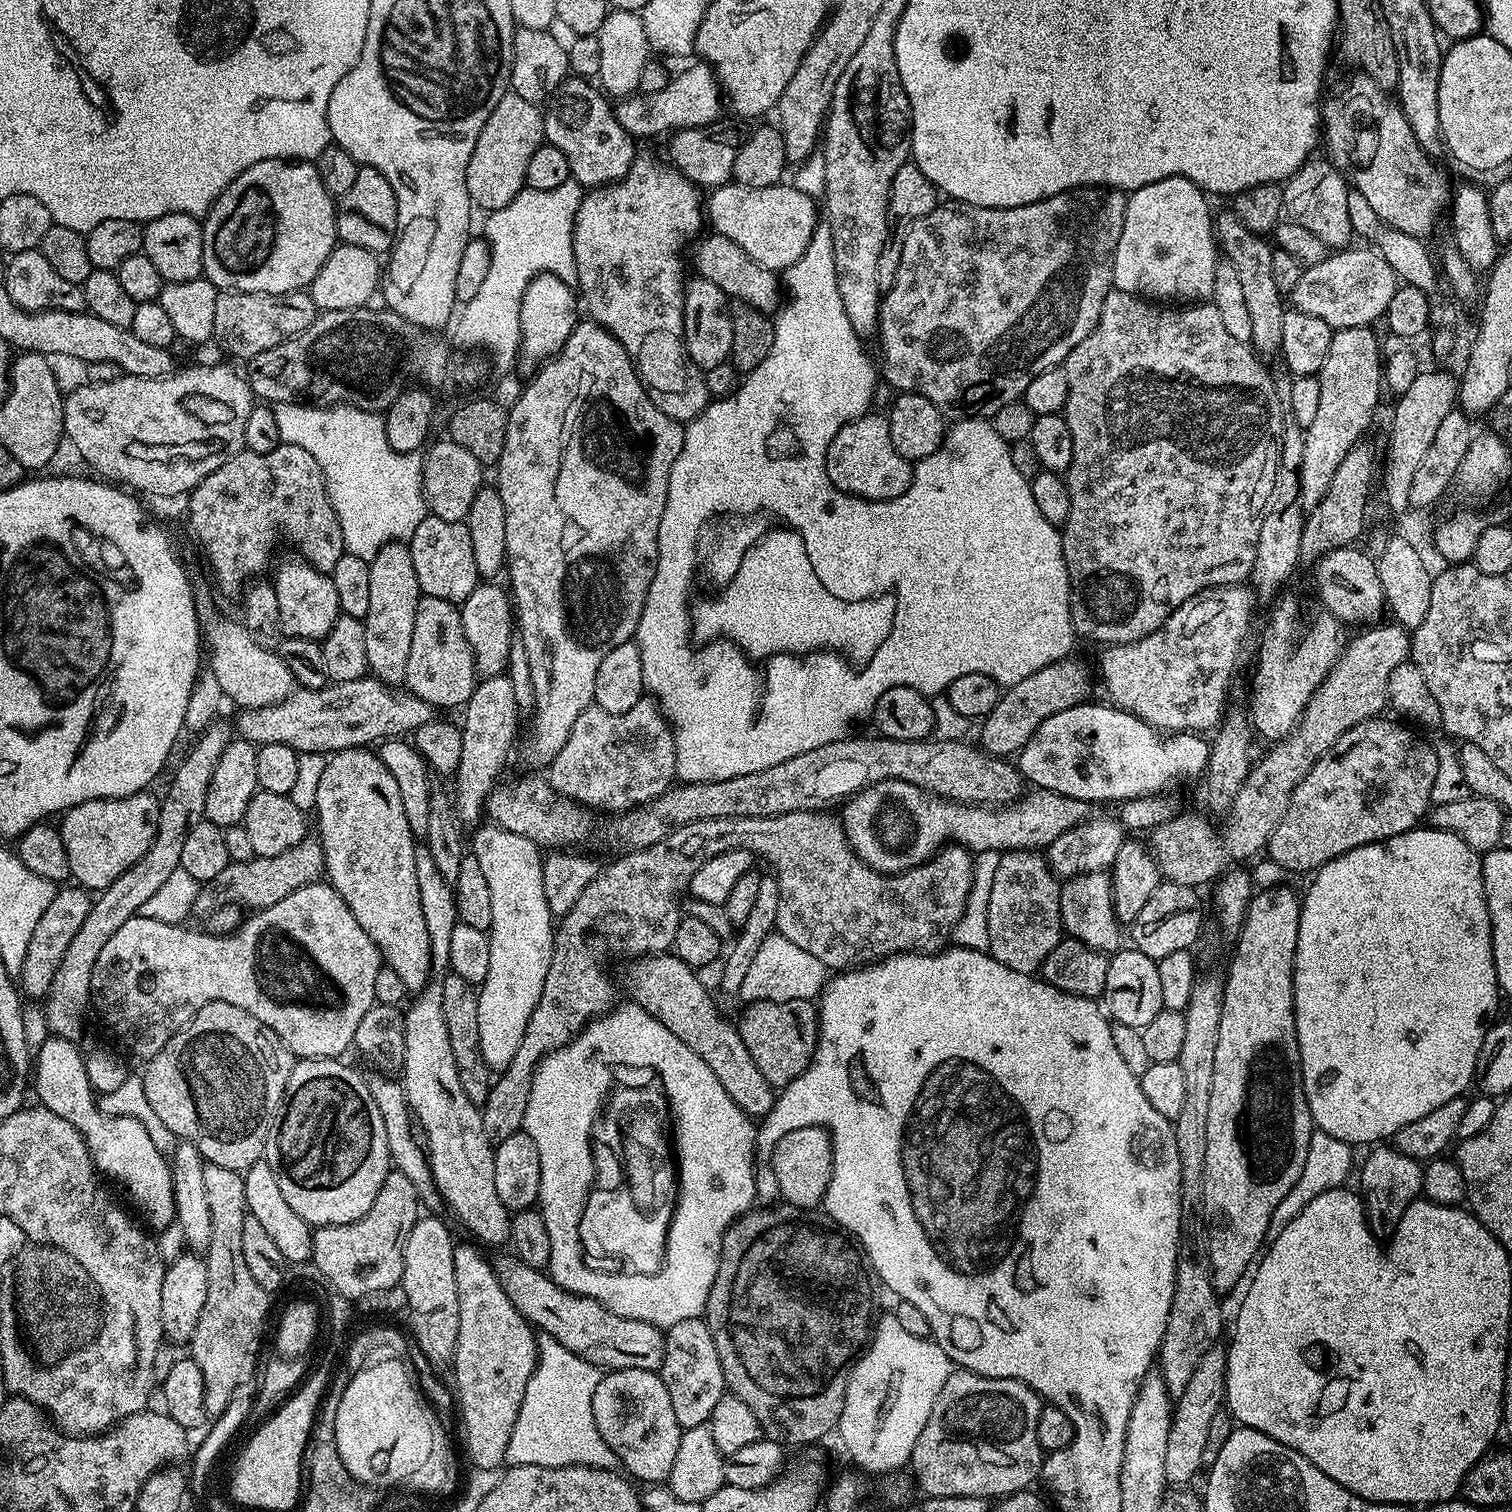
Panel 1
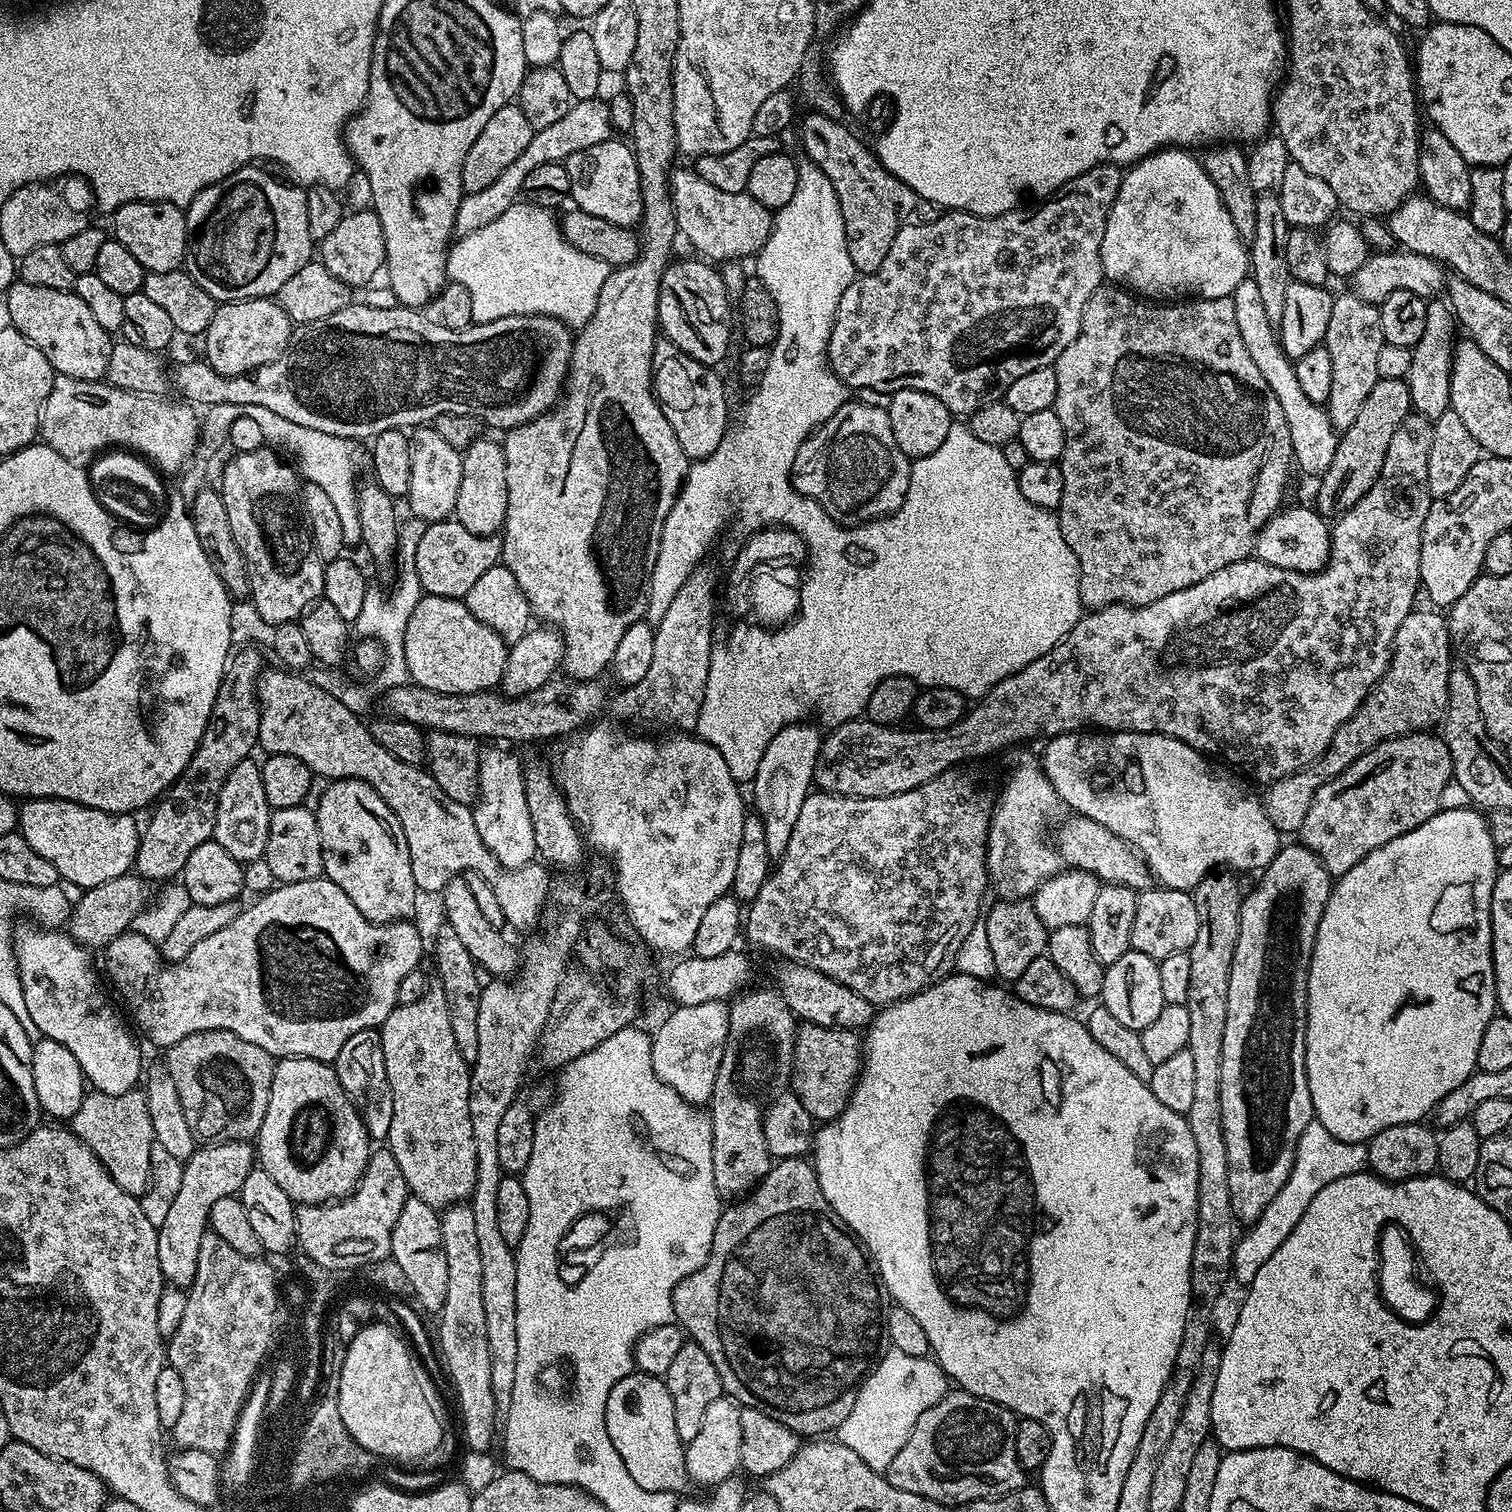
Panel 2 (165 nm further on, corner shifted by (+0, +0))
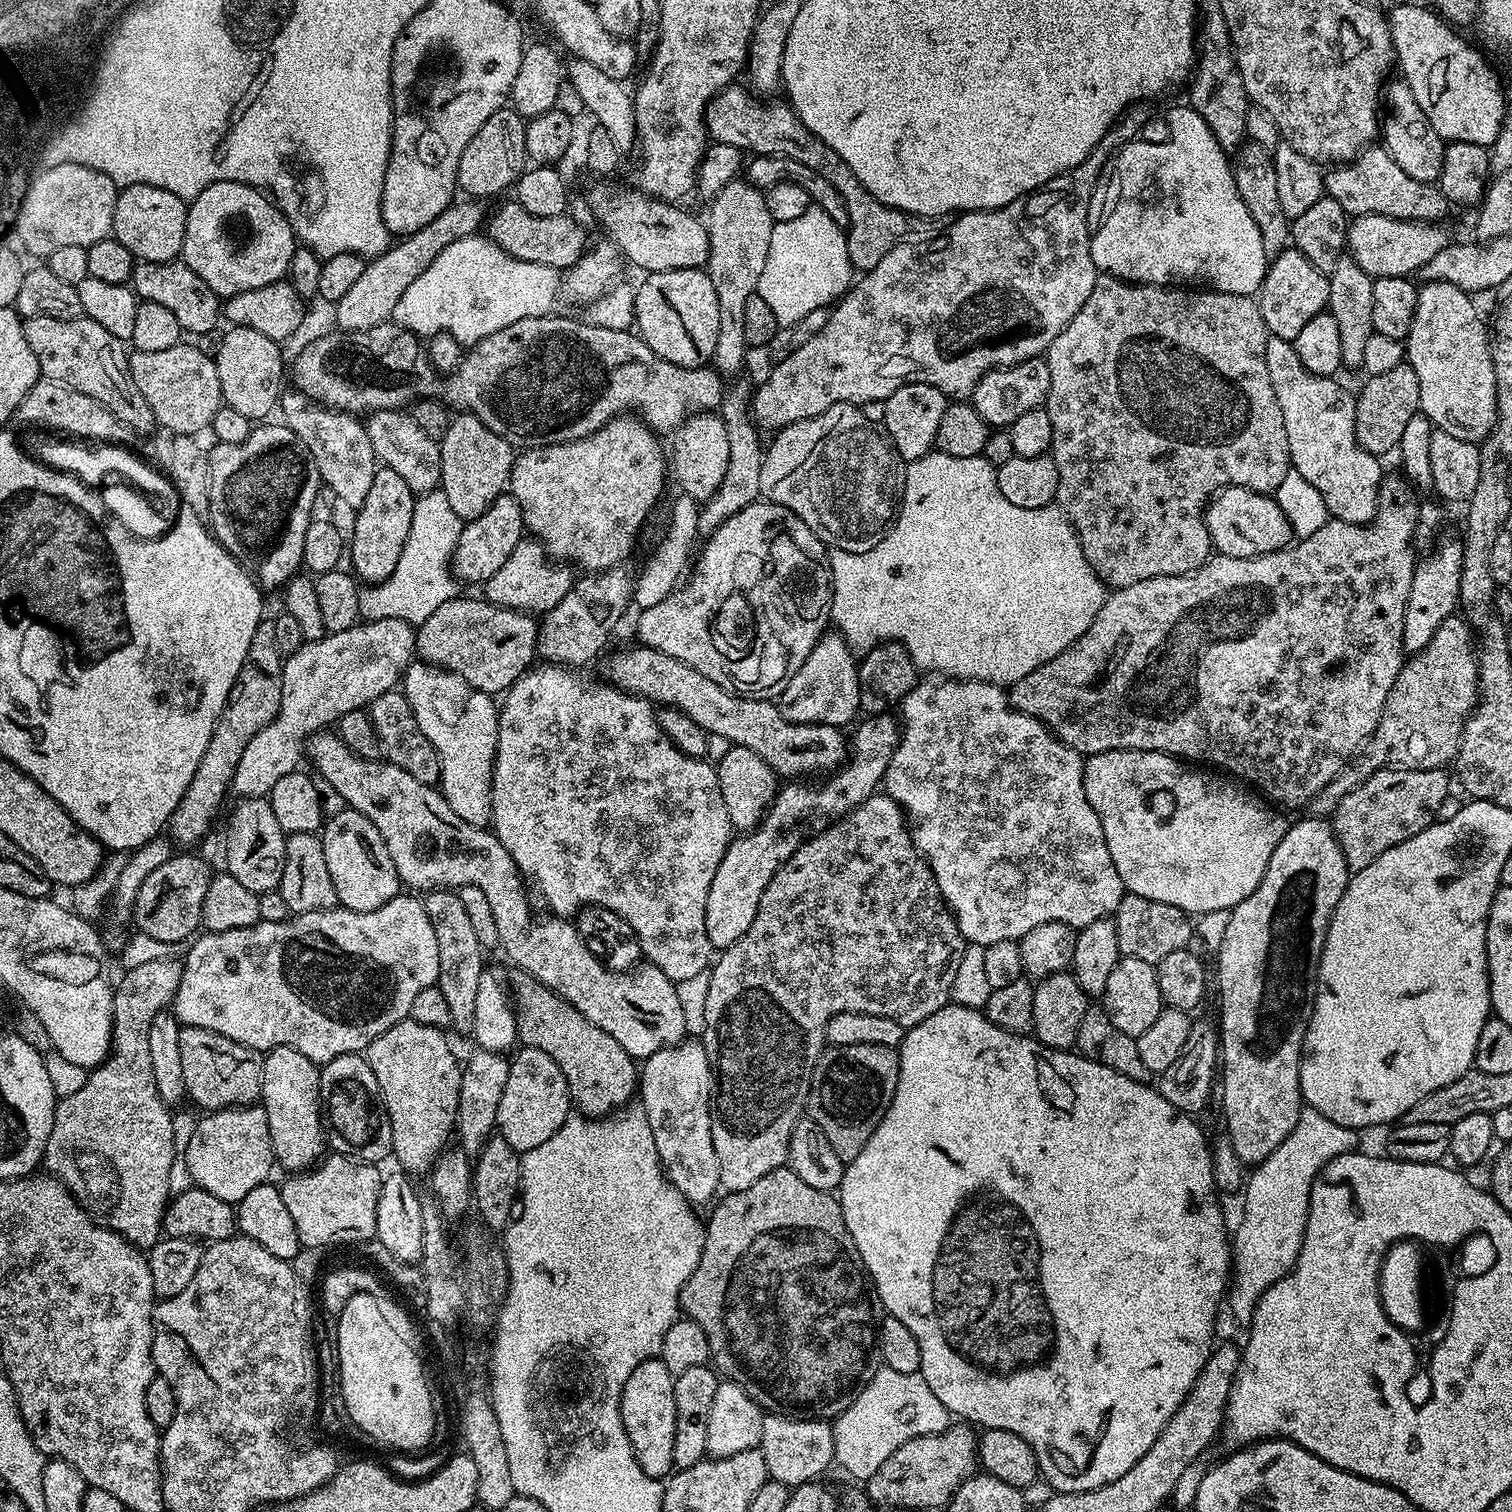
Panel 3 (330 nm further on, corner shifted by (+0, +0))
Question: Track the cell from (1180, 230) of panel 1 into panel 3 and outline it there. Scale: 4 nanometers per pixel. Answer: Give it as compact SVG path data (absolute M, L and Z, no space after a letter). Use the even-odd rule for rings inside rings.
M1191 106L1172 108L1168 112L1168 140L1160 140L1155 144L1152 140L1137 138L1124 145L1111 160L1105 164L1096 179L1094 194L1090 198L1088 219L1090 221L1090 254L1094 258L1094 266L1104 274L1114 276L1118 280L1127 280L1129 284L1159 284L1161 286L1203 286L1208 290L1229 292L1255 297L1260 291L1264 276L1268 273L1270 257L1262 248L1261 235L1255 225L1249 210L1239 196L1238 186L1235 185L1233 165L1229 153L1214 138L1210 126L1202 122L1202 118Z

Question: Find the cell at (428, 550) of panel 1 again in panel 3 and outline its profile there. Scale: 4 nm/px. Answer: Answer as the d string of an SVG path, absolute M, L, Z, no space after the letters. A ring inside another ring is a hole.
M501 494L478 518L467 521L458 538L458 546L452 555L452 574L457 581L469 580L476 586L483 585L510 558L514 546L525 539L524 512L510 494Z

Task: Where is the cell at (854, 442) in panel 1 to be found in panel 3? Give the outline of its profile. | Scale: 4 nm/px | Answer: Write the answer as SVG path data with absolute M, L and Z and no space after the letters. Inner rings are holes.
M835 404L834 406L830 406L826 410L822 410L822 414L818 414L814 418L806 418L802 422L794 422L793 424L788 424L785 428L779 429L773 435L776 437L773 438L772 445L770 443L767 445L764 454L762 478L760 479L761 497L765 501L785 507L786 510L790 510L796 514L829 549L847 548L849 550L860 550L879 540L891 528L892 521L896 519L900 497L904 490L905 461L900 459L894 442L889 438L883 427L877 421L875 424L864 412L867 411L855 404Z

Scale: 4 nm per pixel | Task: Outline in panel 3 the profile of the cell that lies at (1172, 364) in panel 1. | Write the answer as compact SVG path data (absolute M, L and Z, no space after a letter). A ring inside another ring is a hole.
M1100 274L1082 310L1078 310L1062 334L1050 342L1046 353L1050 370L1046 407L1052 427L1050 455L1054 466L1058 466L1055 503L1072 523L1080 539L1082 554L1086 554L1086 562L1090 562L1094 574L1109 589L1134 586L1134 582L1146 578L1197 572L1214 552L1212 539L1204 525L1204 509L1208 507L1208 501L1222 488L1249 488L1252 492L1272 494L1286 478L1290 471L1286 422L1282 422L1282 410L1278 410L1278 398L1274 398L1274 386L1270 386L1270 373L1266 371L1269 335L1260 305L1253 297L1215 290L1189 290L1184 286L1129 284L1127 280Z

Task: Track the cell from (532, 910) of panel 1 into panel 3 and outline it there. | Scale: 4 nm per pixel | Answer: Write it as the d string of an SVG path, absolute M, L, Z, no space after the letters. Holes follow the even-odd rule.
M413 662L404 671L402 691L412 708L418 726L426 738L434 746L440 759L439 791L444 793L446 802L450 802L450 810L458 814L466 822L479 828L488 828L492 819L492 771L496 761L496 747L498 746L498 730L500 729L500 713L498 704L489 693L478 690L453 672L445 668L437 668L434 664Z

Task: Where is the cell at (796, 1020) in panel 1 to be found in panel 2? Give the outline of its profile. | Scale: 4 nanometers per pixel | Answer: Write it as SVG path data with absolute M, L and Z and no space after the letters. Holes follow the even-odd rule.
M801 1023L796 1030L796 1045L792 1051L790 1092L806 1106L813 1121L837 1120L856 1089L856 1078L862 1067L862 1036L846 1028L827 1028Z

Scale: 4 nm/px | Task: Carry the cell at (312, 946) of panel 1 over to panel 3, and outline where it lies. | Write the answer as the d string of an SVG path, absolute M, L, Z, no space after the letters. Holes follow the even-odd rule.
M407 894L396 896L390 902L386 902L386 906L378 906L378 910L369 912L355 912L337 906L313 912L297 912L289 915L288 919L282 922L261 920L260 923L246 926L242 930L205 931L203 935L197 935L191 941L192 949L184 960L184 968L182 964L180 990L174 1004L174 1015L181 1025L189 1028L205 1028L222 1034L242 1046L257 1050L290 1046L306 1054L306 1058L310 1058L317 1066L328 1064L334 1058L351 1052L363 1053L368 1044L374 1042L374 1038L378 1038L386 1030L390 1030L390 1026L409 1019L410 1006L414 1006L414 998L418 998L420 991L433 987L438 978L438 938L434 938L434 926L426 914L423 899L415 900Z

